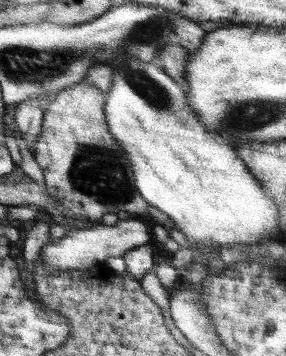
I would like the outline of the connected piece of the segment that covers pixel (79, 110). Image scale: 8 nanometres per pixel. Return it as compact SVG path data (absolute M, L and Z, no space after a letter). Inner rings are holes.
M87 82L61 89L49 102L41 124L43 132L32 148L35 162L43 170L48 193L67 210L75 214L87 214L84 216L87 220L93 218L95 221L100 221L104 214L117 214L125 210L131 217L145 218L153 224L162 225L171 222L172 220L164 212L151 206L136 189L135 174L128 154L108 130L108 120L104 115L105 104L107 104L106 92Z

